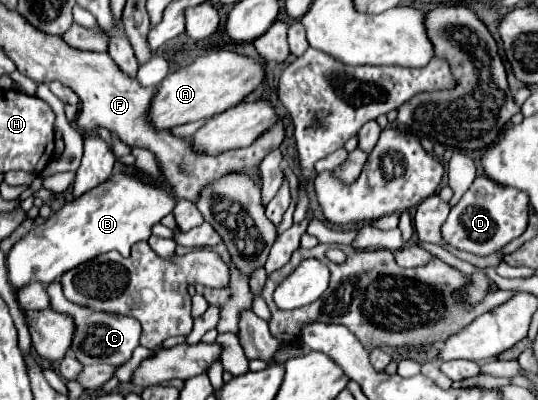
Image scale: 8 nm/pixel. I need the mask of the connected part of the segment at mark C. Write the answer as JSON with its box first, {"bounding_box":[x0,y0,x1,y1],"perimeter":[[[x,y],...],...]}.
{"bounding_box":[47,281,141,365],"perimeter":[[[59,281],[49,283],[47,293],[51,297],[51,307],[55,311],[73,315],[73,319],[77,323],[77,333],[75,333],[71,349],[73,349],[75,357],[79,359],[79,363],[83,363],[83,365],[95,365],[95,363],[123,365],[131,359],[131,353],[139,345],[139,337],[141,337],[141,325],[139,325],[137,319],[123,317],[123,315],[113,315],[113,313],[97,313],[97,311],[91,311],[89,307],[73,305],[71,301],[65,299]]]}

